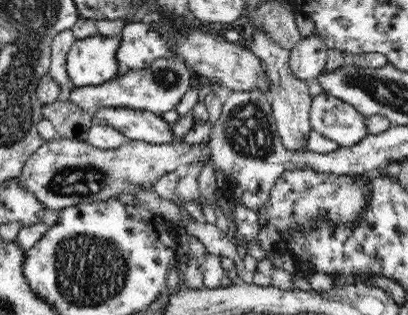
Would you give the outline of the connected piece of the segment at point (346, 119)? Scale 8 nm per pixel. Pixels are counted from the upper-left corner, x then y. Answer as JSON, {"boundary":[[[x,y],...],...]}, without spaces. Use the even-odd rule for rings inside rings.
{"boundary":[[[326,93],[312,97],[310,124],[313,131],[338,143],[340,147],[355,145],[367,137],[365,115],[349,103]]]}

